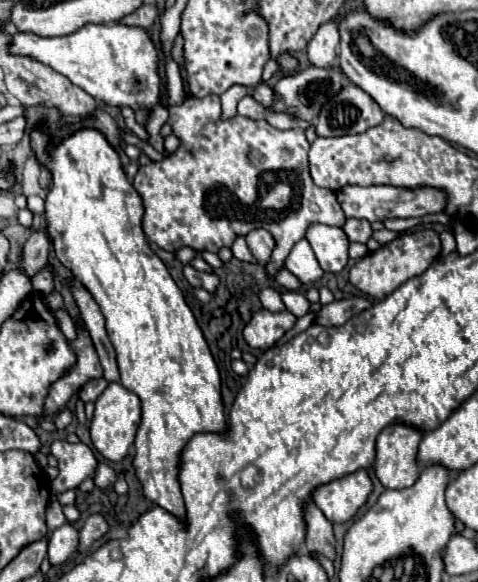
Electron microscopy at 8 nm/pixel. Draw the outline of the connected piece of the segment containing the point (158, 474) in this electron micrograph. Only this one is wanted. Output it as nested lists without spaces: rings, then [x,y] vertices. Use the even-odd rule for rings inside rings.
[[[38,129],[32,131],[32,147],[38,159],[54,173],[54,187],[46,197],[48,235],[54,243],[56,257],[74,277],[90,291],[106,317],[106,331],[118,355],[122,385],[136,393],[142,401],[142,423],[134,439],[134,471],[148,501],[166,509],[184,521],[184,499],[180,491],[180,451],[196,433],[224,431],[228,427],[224,403],[220,395],[220,373],[208,343],[184,301],[182,291],[174,283],[162,259],[150,249],[142,231],[142,199],[128,183],[118,153],[106,137],[96,129],[80,129],[62,143],[50,145],[50,139]]]

